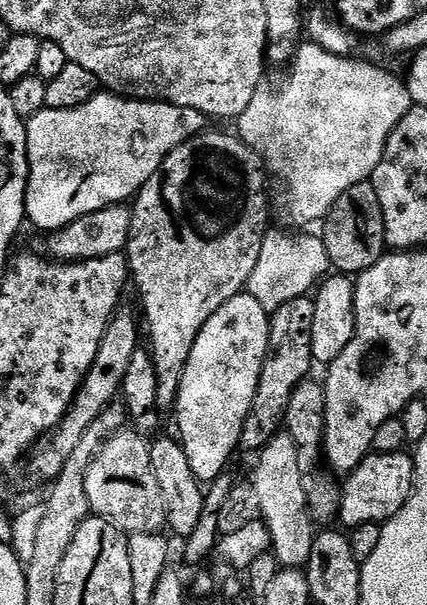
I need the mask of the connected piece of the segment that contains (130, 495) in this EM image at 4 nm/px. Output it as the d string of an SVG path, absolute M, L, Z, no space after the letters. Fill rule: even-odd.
M131 431L119 432L103 443L103 449L85 474L85 498L89 500L92 513L112 524L118 532L131 536L158 533L166 525L167 515L157 477L153 474L153 462L149 462L151 445Z

